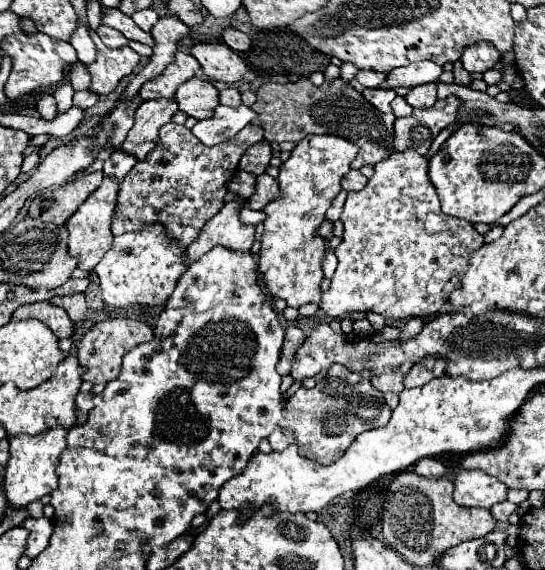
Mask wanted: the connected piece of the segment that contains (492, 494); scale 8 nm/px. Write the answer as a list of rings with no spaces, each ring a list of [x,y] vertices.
[[[454,470],[454,502],[460,506],[492,508],[506,500],[506,486],[478,470]]]

